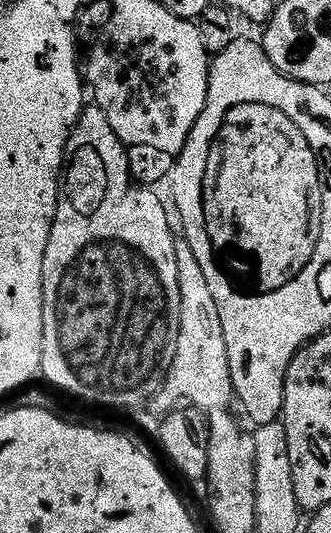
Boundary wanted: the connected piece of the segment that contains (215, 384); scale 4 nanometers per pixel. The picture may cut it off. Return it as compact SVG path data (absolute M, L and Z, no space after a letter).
M184 239L178 240L175 247L175 263L179 263L179 343L175 347L175 359L169 368L169 374L165 377L165 383L161 386L160 393L155 398L155 405L161 411L172 411L192 407L202 411L213 411L218 407L229 407L234 404L233 384L231 383L231 371L227 363L227 343L223 335L223 323L221 322L221 306L215 303L211 296L211 287L207 287L207 279L195 260L195 251Z

